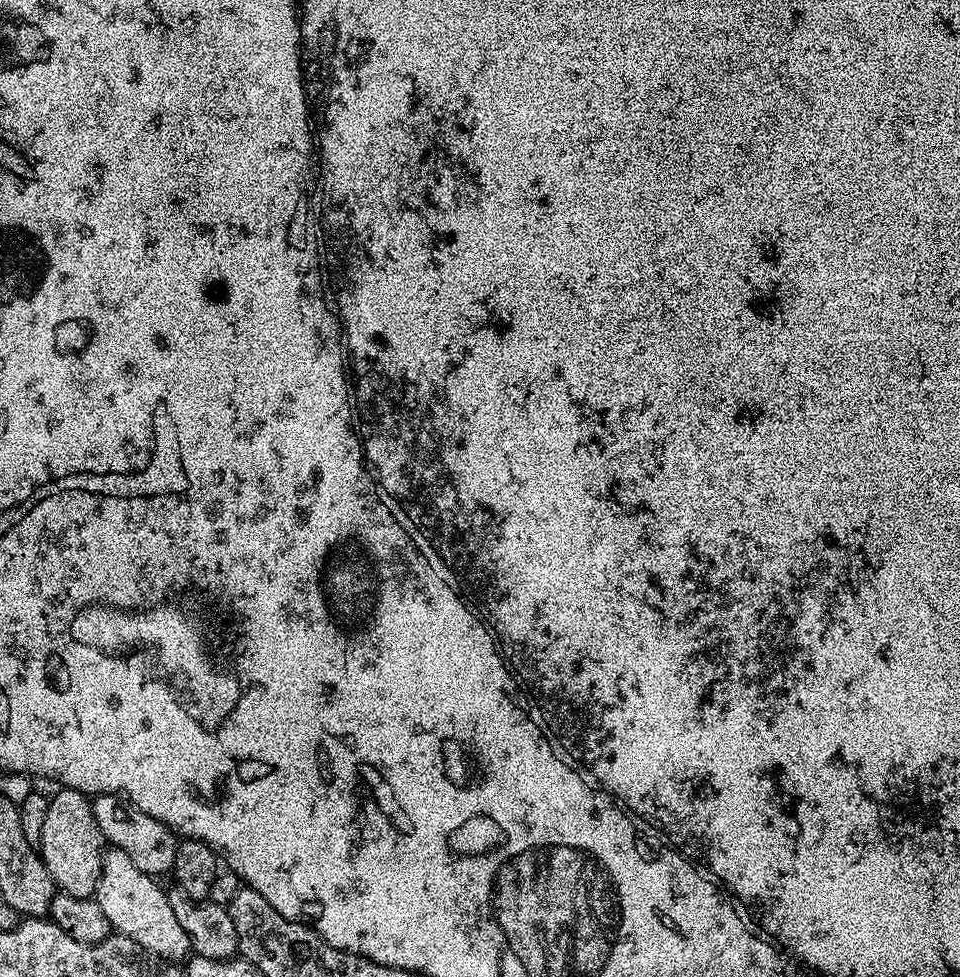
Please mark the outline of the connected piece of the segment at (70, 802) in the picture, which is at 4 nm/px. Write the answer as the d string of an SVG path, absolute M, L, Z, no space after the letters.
M61 787L60 792L52 794L48 801L46 819L42 821L42 838L38 851L44 860L46 870L50 870L50 878L55 882L59 891L83 900L95 897L96 887L100 881L100 871L104 865L106 841L98 826L98 818L94 818L92 800L73 788Z

